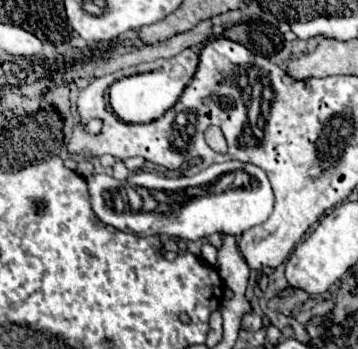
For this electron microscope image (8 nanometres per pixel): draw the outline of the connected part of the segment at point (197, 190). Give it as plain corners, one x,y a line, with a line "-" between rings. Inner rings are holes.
227,161
227,163
217,163
193,177
165,177
155,171
137,171
131,173
127,179
119,181
113,175
91,175
87,177
89,185
89,195
91,195
91,207
95,217
103,225
111,225
119,231
129,231
135,235
161,235
167,233
173,239
183,239
183,241
197,241
205,239
211,233
231,233
231,235
241,235
243,231
263,223
271,211
273,211
273,189
271,183
265,175
263,169
251,165
251,163
241,163
241,161
-
239,171
245,171
247,175
239,175
-
237,177
247,177
247,185
243,187
229,187
235,185
233,179
-
129,187
145,187
147,191
165,191
175,195
173,205
165,205
163,209
151,209
143,211
143,207
129,205
127,203
127,189

